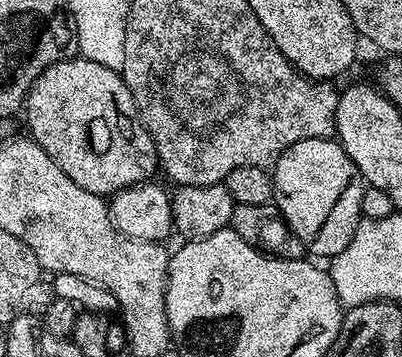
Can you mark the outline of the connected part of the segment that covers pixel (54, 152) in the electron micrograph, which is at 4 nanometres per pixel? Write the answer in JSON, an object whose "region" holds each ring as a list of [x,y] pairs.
{"region":[[[65,58],[49,68],[28,88],[28,97],[24,99],[22,117],[28,123],[27,135],[70,178],[70,182],[78,182],[82,190],[90,190],[95,196],[111,197],[113,192],[120,192],[131,184],[143,184],[151,181],[158,172],[156,147],[140,121],[140,115],[134,102],[134,94],[126,86],[123,75],[117,69],[106,66],[102,62],[94,62],[83,58]]]}

